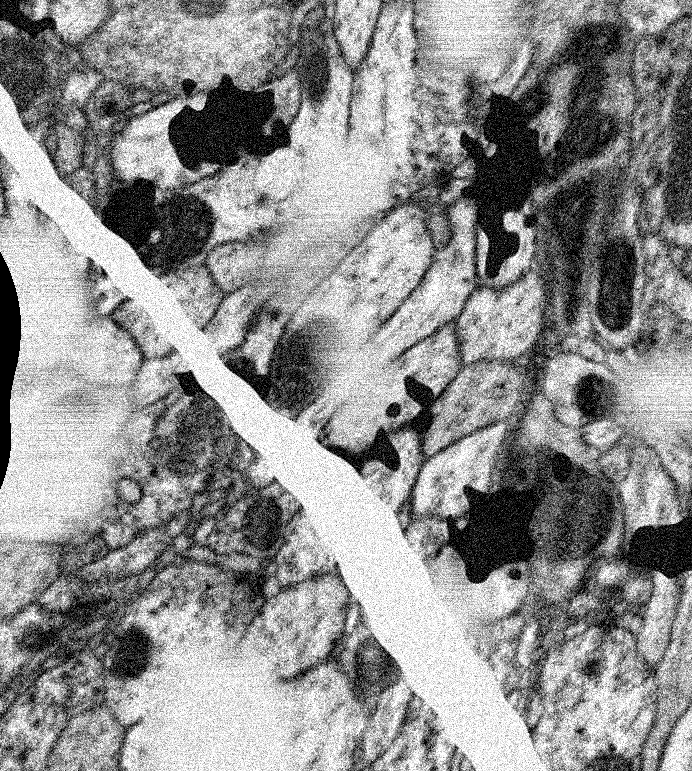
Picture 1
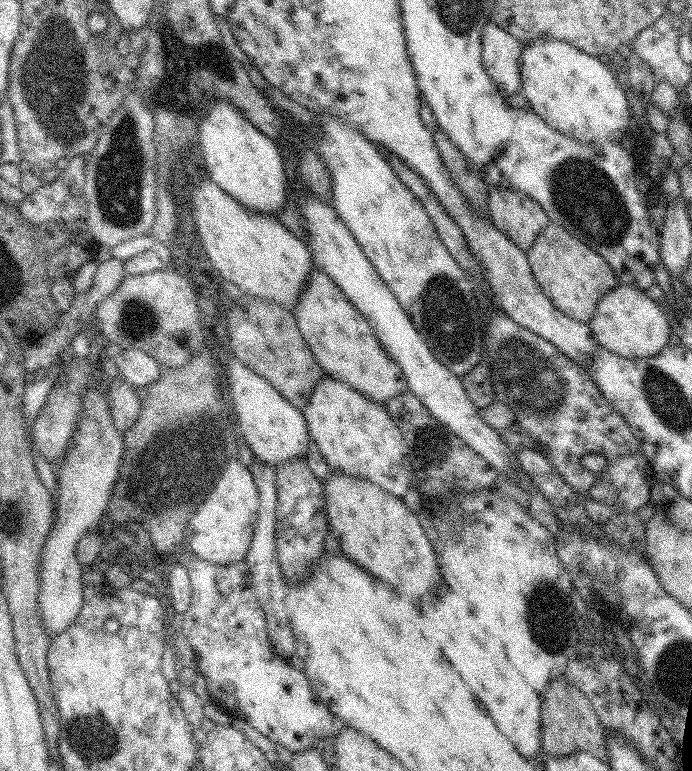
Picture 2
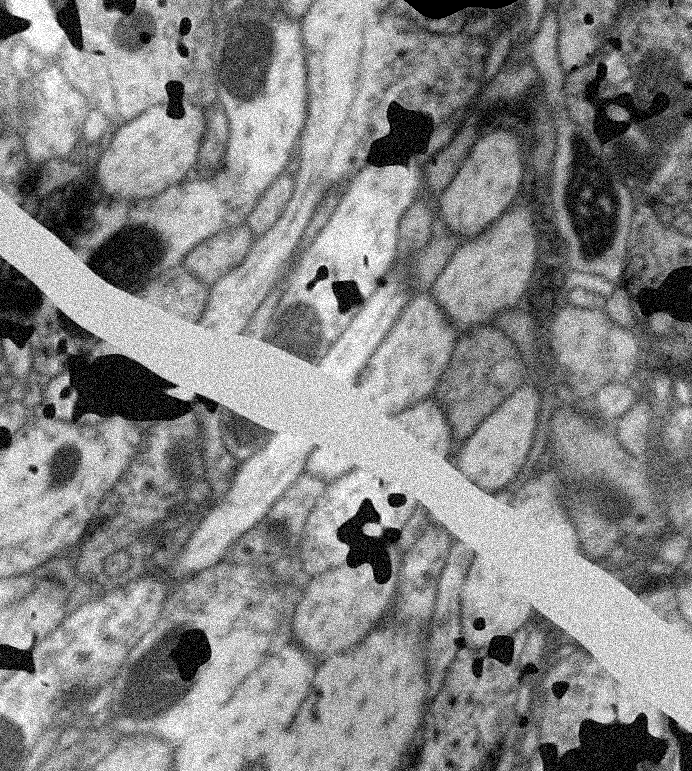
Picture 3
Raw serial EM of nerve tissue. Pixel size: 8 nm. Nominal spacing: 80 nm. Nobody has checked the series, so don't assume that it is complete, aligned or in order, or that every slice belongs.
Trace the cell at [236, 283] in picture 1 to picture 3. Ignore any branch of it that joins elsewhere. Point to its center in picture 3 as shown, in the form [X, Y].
[211, 261]

